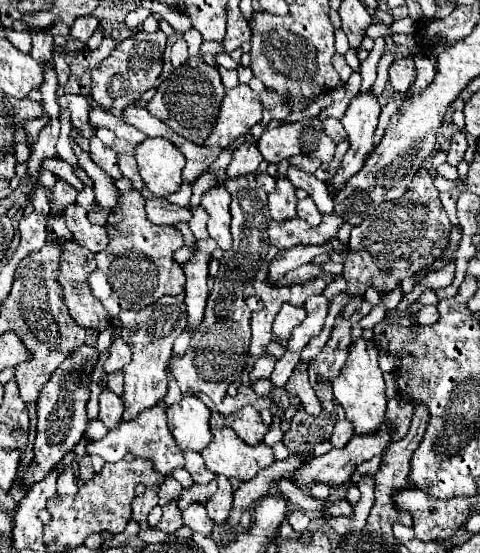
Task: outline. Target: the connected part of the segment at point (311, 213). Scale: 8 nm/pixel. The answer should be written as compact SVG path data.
M309 196L303 198L303 200L299 200L299 204L297 204L297 214L299 214L299 218L303 218L305 222L309 222L311 226L319 226L319 224L321 224L321 214L319 214L315 202L313 202Z

